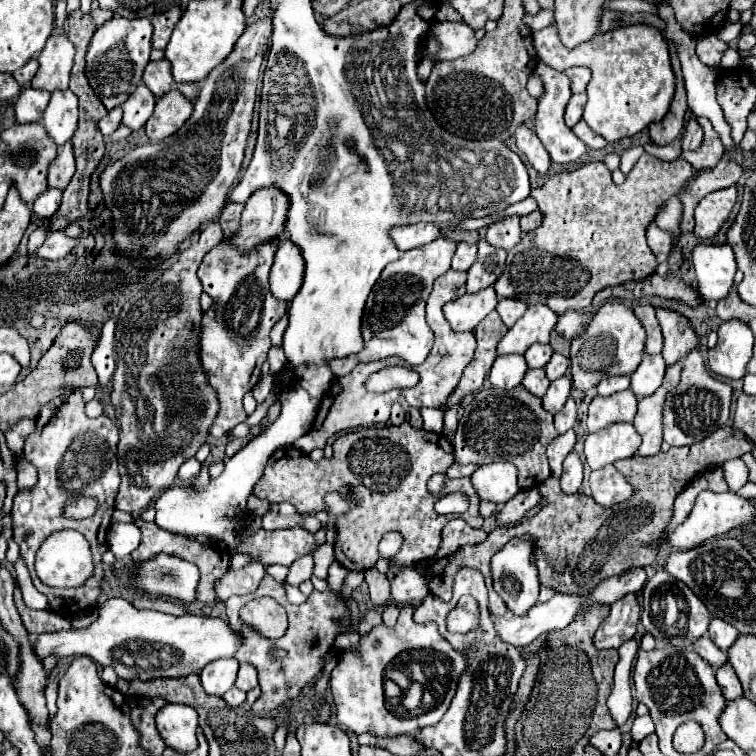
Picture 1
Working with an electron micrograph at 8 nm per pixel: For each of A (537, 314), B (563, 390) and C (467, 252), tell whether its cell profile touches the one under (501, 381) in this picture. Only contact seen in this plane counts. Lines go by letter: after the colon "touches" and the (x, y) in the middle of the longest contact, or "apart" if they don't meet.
A: touches (511, 353)
B: apart
C: apart

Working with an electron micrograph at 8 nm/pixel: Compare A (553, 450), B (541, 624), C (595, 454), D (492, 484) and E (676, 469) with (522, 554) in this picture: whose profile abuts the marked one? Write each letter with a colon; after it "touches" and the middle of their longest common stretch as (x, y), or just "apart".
A: apart
B: touches (522, 614)
C: apart
D: apart
E: touches (533, 564)

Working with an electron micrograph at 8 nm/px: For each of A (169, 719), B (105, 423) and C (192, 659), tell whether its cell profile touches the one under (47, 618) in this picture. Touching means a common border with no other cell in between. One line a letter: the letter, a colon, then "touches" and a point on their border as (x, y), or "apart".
A: apart
B: touches (58, 613)
C: touches (51, 632)

